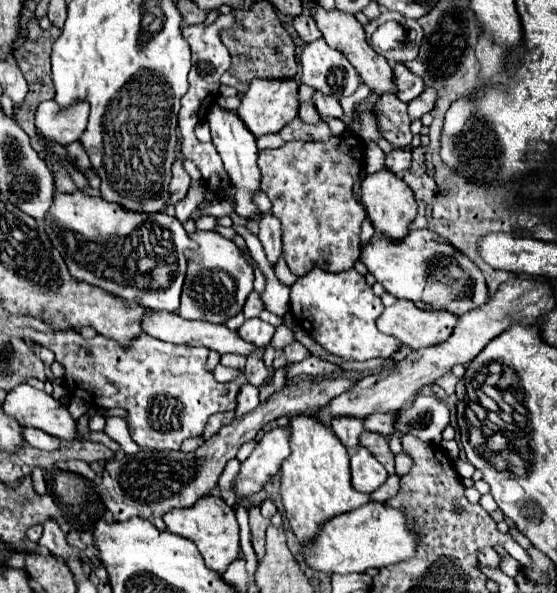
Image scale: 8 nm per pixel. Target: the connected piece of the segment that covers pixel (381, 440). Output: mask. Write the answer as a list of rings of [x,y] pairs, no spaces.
[[[364,430],[360,436],[360,444],[370,448],[370,452],[374,452],[374,456],[378,456],[378,460],[382,460],[382,464],[386,466],[386,470],[390,474],[394,474],[394,454],[388,446],[388,440],[384,434],[376,434],[370,430]]]

